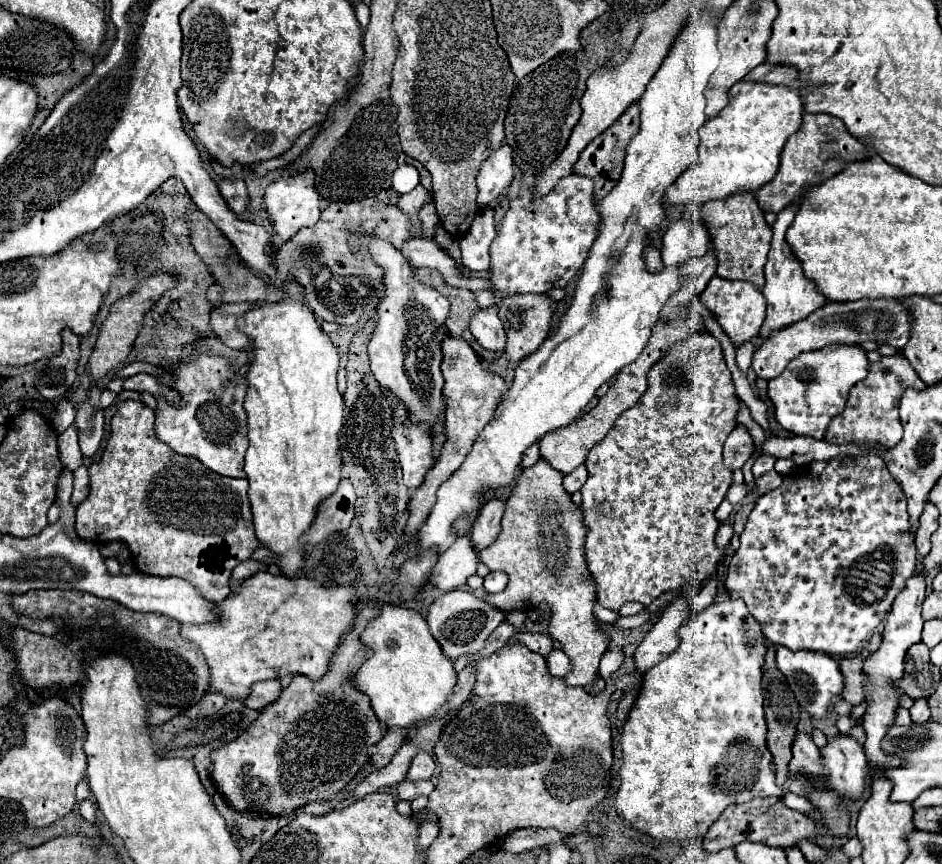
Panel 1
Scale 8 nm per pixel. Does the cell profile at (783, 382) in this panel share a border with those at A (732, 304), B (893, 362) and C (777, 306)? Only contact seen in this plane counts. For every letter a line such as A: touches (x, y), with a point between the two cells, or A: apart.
A: apart
B: touches (846, 400)
C: apart

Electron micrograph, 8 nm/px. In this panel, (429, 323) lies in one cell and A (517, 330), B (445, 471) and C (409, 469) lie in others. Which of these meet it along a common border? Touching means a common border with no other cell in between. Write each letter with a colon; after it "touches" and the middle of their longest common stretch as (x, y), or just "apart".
A: apart
B: touches (443, 378)
C: touches (414, 423)

